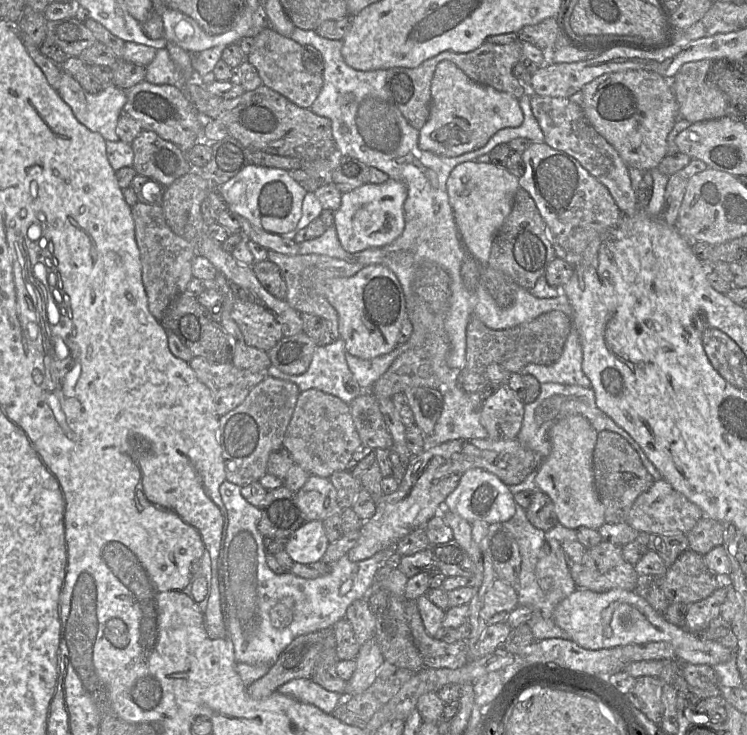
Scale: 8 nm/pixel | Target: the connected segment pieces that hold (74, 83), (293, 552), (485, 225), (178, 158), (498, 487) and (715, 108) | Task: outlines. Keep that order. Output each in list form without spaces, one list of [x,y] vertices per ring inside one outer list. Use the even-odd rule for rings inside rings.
[[[62,71],[57,92],[81,124],[101,134],[105,140],[119,141],[117,124],[127,101],[126,91],[109,84],[99,93],[91,94],[70,74]]]
[[[314,520],[289,536],[285,550],[294,562],[308,564],[321,561],[329,544],[322,521]]]
[[[475,160],[456,165],[447,183],[447,194],[455,222],[467,252],[480,265],[488,264],[493,238],[512,210],[514,196],[520,188],[518,177],[506,168]]]
[[[142,130],[131,143],[131,147],[134,153],[132,167],[136,173],[156,180],[164,187],[194,170],[185,153],[177,145],[162,139],[153,131]]]
[[[481,468],[467,470],[458,486],[445,499],[447,510],[457,513],[468,522],[485,521],[488,524],[503,523],[515,515],[515,501],[509,486],[496,475]]]
[[[708,59],[685,63],[670,80],[679,105],[679,118],[696,123],[727,115],[726,95],[708,80],[712,63]]]

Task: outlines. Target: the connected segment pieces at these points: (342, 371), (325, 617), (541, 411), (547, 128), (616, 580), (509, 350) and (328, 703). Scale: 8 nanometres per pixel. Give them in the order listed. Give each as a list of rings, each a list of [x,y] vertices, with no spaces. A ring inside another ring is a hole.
[[[339,337],[331,344],[316,347],[309,368],[303,374],[286,374],[270,365],[267,369],[267,376],[292,382],[298,386],[301,392],[317,389],[350,404],[364,390],[361,387],[352,389],[352,392],[346,390],[346,384],[353,378],[353,375],[348,367],[345,355],[345,342]]]
[[[225,480],[219,491],[227,510],[228,527],[218,560],[218,581],[224,620],[237,663],[272,667],[296,637],[332,628],[345,618],[347,608],[354,601],[367,599],[377,570],[395,551],[386,548],[359,562],[352,562],[344,555],[330,565],[329,573],[315,579],[301,578],[290,571],[275,574],[267,565],[264,536],[257,528],[261,510],[242,496],[241,487],[236,484]],[[349,579],[353,581],[352,587],[341,596],[339,589]]]
[[[553,382],[542,383],[540,394],[537,399],[532,403],[525,404],[524,406],[524,418],[517,439],[524,448],[532,450],[540,456],[541,465],[543,460],[547,458],[551,451],[551,443],[549,439],[550,427],[556,421],[571,415],[584,416],[597,432],[609,430],[621,435],[637,451],[642,464],[653,477],[654,481],[662,479],[659,470],[648,459],[643,449],[633,439],[633,437],[598,408],[592,387],[586,388],[578,385],[565,385]]]
[[[524,85],[524,94],[531,96],[531,109],[543,131],[544,142],[552,148],[561,150],[575,158],[584,169],[601,182],[610,192],[624,217],[635,215],[638,212],[638,202],[629,177],[629,167],[622,160],[616,149],[591,125],[583,108],[569,98],[538,95],[531,85]]]
[[[602,540],[586,549],[582,562],[575,564],[570,574],[577,588],[594,592],[617,588],[634,591],[639,577],[634,566],[623,558],[622,546]]]
[[[559,310],[543,313],[529,322],[504,330],[490,329],[479,318],[472,316],[466,328],[466,366],[459,373],[461,377],[470,372],[484,373],[485,368],[491,363],[499,364],[511,373],[522,373],[528,364],[550,365],[561,356],[570,330],[571,319]]]
[[[311,678],[290,680],[276,691],[302,703],[314,705],[330,715],[343,700],[342,694],[326,690]]]

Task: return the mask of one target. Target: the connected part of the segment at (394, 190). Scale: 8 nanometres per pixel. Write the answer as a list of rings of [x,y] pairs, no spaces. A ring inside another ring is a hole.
[[[391,178],[382,184],[365,183],[342,193],[341,205],[334,212],[333,226],[343,249],[355,253],[385,246],[397,239],[405,228],[403,205],[407,193],[407,187],[403,182]]]

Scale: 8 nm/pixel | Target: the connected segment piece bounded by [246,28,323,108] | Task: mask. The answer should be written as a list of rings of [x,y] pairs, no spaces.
[[[272,28],[261,30],[254,39],[254,45],[246,60],[256,68],[263,85],[283,95],[299,107],[310,108],[321,92],[323,76],[306,70],[302,61],[303,46],[290,37],[280,35]]]

